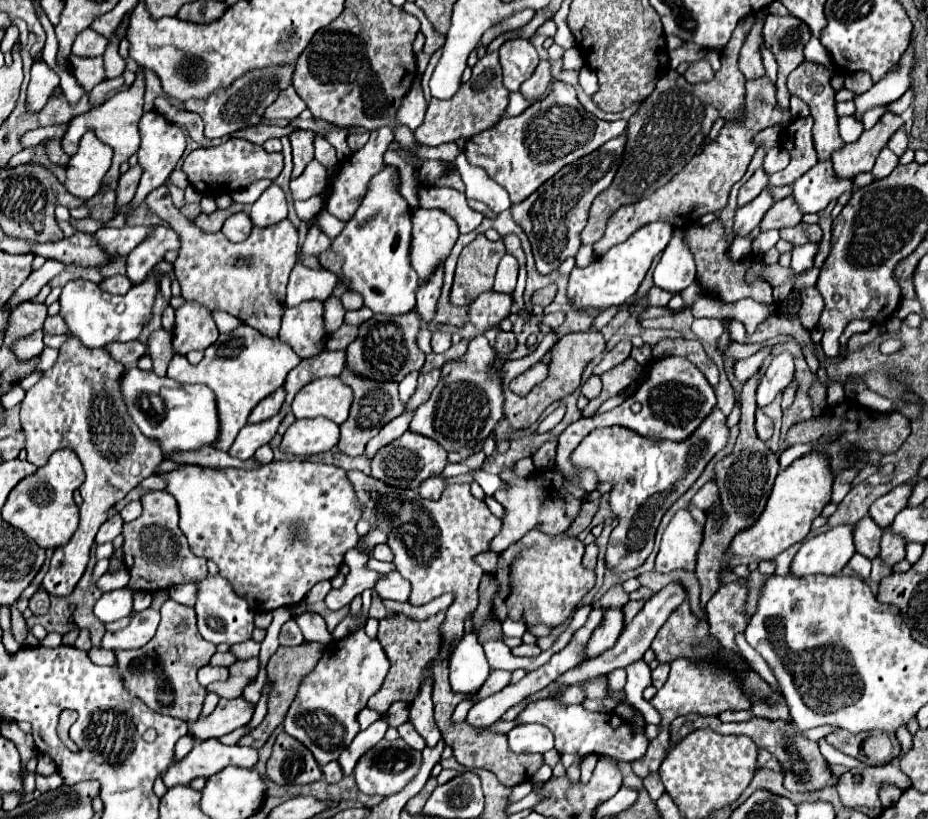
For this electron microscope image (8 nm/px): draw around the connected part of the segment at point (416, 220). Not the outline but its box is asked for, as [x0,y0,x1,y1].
[410,209,458,283]

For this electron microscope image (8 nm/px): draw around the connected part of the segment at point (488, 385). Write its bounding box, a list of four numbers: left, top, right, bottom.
[410,335,504,453]

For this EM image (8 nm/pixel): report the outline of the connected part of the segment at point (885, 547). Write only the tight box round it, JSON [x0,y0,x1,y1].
[880,529,906,567]

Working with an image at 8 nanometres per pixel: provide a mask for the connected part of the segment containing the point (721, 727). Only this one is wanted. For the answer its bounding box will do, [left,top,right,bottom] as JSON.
[670,713,838,793]

